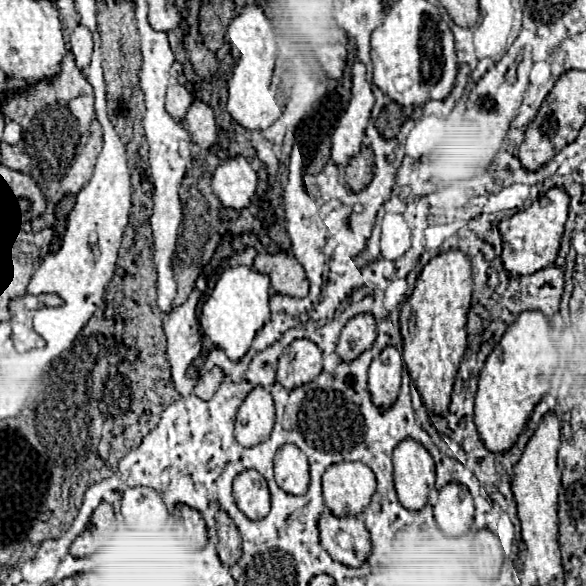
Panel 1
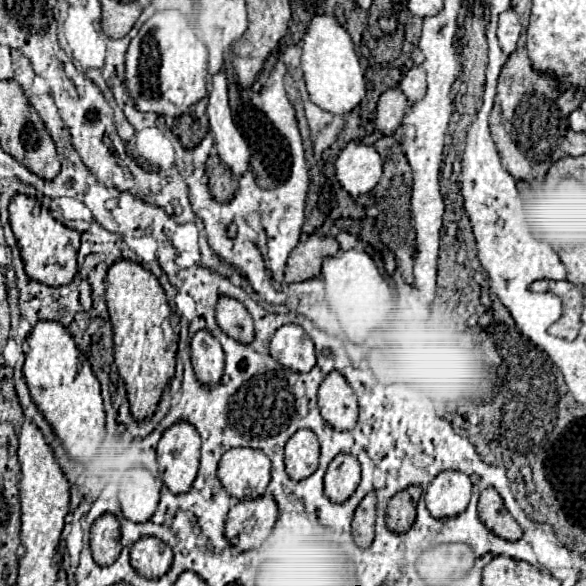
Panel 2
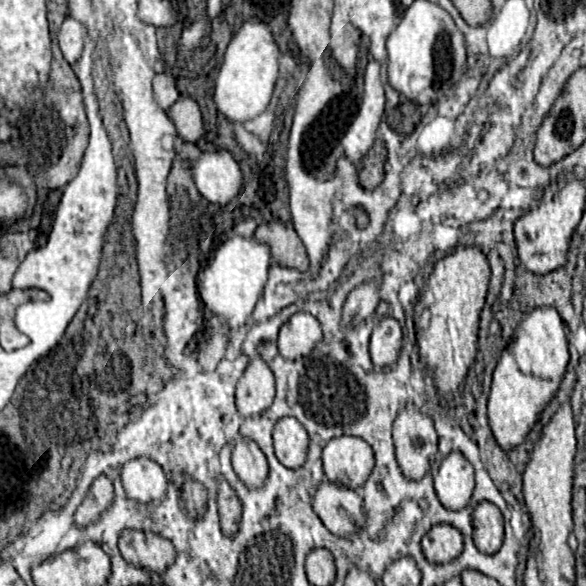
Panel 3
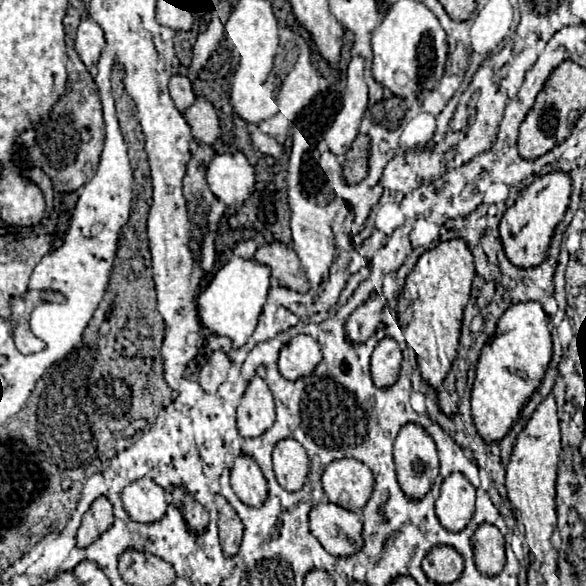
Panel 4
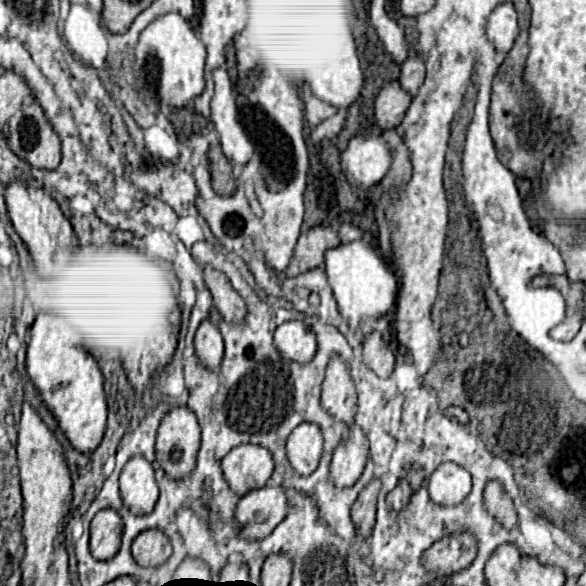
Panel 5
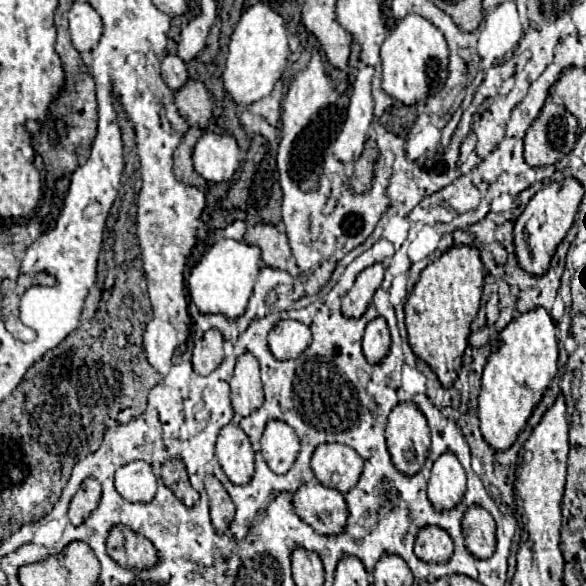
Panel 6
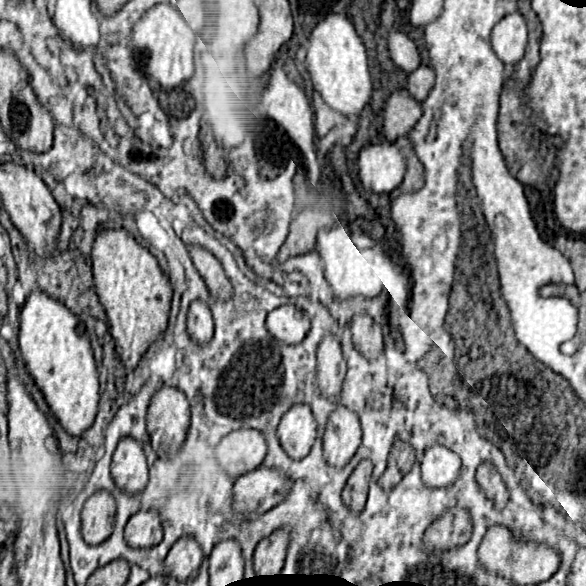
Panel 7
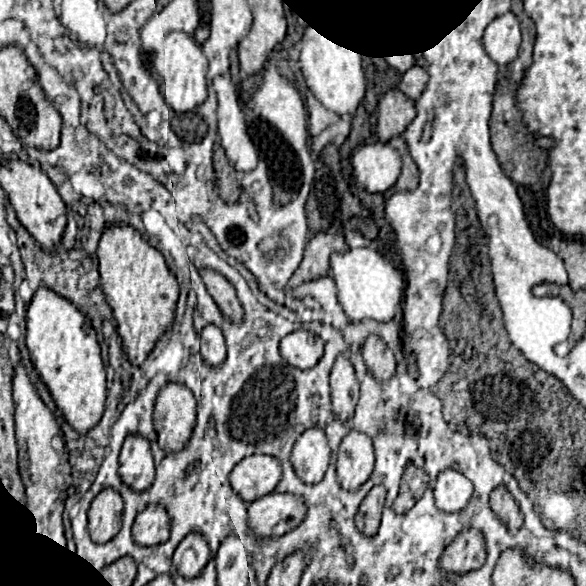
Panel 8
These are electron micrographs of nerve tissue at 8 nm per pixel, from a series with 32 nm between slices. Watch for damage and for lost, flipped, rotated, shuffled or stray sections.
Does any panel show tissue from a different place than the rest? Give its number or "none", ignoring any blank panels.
none

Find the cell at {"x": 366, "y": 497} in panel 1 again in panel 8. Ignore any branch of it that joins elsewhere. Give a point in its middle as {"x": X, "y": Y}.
{"x": 258, "y": 475}

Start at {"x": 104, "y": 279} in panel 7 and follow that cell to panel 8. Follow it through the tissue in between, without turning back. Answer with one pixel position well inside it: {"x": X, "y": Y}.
{"x": 143, "y": 294}

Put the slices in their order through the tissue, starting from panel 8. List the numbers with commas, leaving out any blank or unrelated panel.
8, 7, 6, 5, 4, 3, 2, 1

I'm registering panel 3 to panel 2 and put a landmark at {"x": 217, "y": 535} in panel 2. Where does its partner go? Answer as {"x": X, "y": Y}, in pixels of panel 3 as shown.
{"x": 376, "y": 525}

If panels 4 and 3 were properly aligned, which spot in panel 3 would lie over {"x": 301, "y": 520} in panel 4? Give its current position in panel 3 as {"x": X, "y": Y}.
{"x": 301, "y": 496}

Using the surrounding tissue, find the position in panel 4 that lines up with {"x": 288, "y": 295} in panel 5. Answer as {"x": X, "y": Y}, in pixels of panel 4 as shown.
{"x": 305, "y": 309}

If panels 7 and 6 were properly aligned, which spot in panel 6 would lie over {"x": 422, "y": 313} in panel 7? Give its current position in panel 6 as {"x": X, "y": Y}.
{"x": 173, "y": 300}

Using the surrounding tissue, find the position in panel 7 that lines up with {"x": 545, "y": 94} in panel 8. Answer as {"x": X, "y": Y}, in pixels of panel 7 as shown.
{"x": 552, "y": 93}

